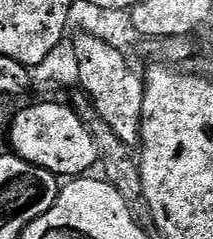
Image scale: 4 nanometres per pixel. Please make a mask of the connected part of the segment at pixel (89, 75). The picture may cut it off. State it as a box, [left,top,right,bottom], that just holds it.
[73,36,144,146]

